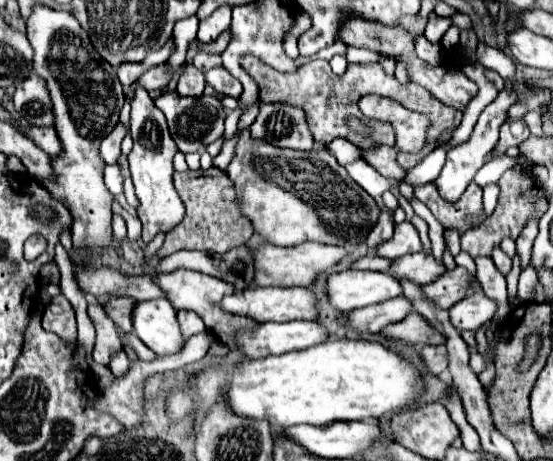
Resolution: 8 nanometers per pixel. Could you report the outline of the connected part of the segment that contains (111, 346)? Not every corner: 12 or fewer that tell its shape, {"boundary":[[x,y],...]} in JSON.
{"boundary":[[92,294],[88,316],[96,326],[94,362],[108,366],[122,350],[116,326]]}

